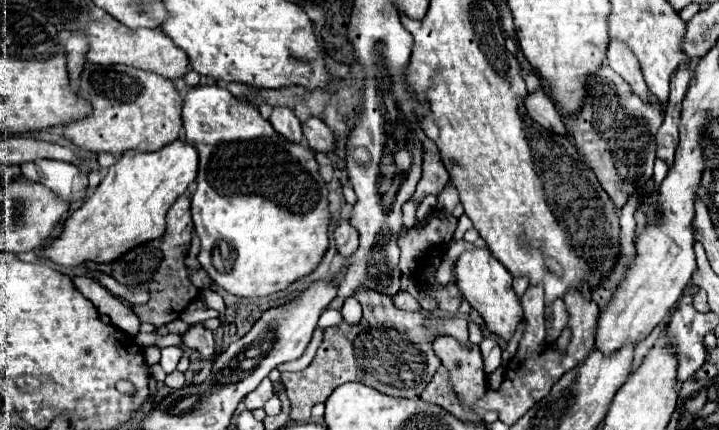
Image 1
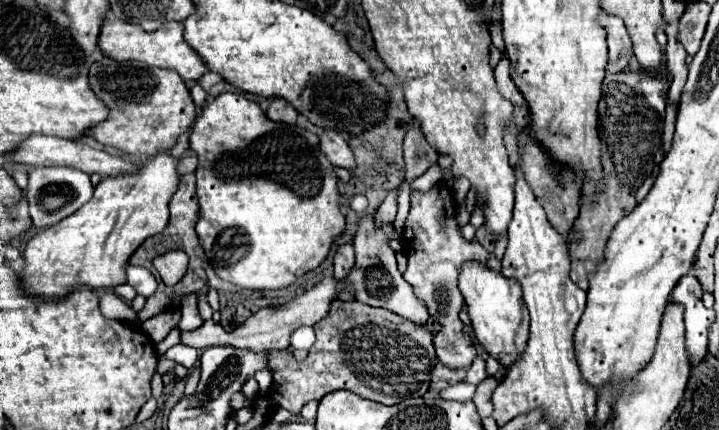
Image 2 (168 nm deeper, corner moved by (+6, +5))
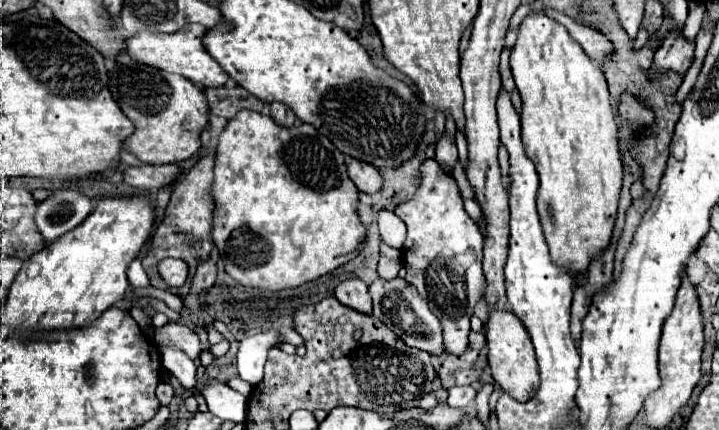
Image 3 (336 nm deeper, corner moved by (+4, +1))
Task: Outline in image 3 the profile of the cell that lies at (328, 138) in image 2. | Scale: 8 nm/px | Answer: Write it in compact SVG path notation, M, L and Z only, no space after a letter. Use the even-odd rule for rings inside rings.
M347 157L347 171L349 171L349 179L357 185L359 191L377 193L381 189L381 175L373 165Z

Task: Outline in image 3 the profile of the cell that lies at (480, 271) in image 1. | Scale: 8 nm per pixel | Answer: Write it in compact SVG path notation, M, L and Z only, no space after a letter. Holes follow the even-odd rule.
M489 311L485 319L485 337L487 337L487 357L489 357L489 367L493 373L493 379L509 393L513 399L531 399L533 391L537 387L537 361L535 361L535 351L531 337L523 325L523 321L511 313L511 311Z

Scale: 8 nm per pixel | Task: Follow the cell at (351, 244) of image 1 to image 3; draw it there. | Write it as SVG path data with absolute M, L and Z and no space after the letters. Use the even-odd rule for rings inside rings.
M349 277L349 279L341 281L335 287L335 297L343 305L347 305L355 311L371 313L371 299L369 299L369 293L367 293L367 285L363 283L361 277Z

